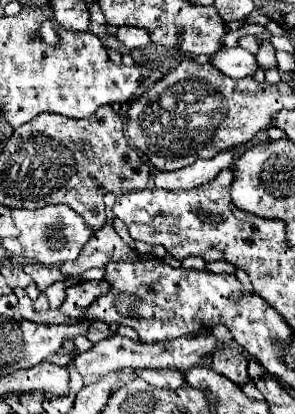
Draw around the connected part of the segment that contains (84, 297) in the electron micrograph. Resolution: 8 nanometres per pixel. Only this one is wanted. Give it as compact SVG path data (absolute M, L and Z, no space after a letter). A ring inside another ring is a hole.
M85 281L73 285L65 291L65 301L61 303L59 311L71 319L79 319L81 315L85 315L85 307L89 307L89 303L93 303L93 299L97 299L105 291L109 291L109 283L105 281Z

